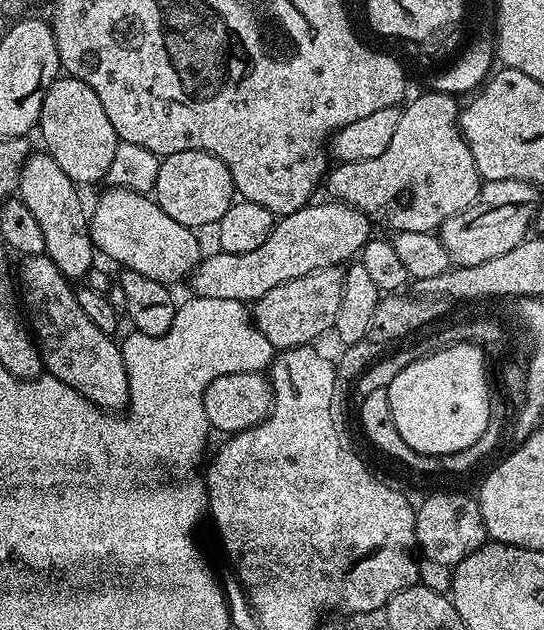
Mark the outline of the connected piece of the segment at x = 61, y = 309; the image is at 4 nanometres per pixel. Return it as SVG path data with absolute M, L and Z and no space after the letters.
M46 254L22 257L20 261L19 276L17 272L19 298L44 371L73 387L104 411L126 409L129 401L128 371L125 370L123 351L118 341L90 321L77 302L72 283Z

